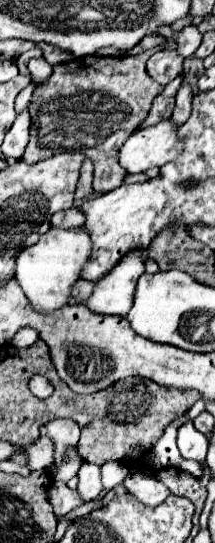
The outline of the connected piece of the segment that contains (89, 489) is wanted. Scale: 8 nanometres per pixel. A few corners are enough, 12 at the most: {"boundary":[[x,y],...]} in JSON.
{"boundary":[[84,463],[78,471],[78,491],[92,501],[102,491],[100,467]]}

